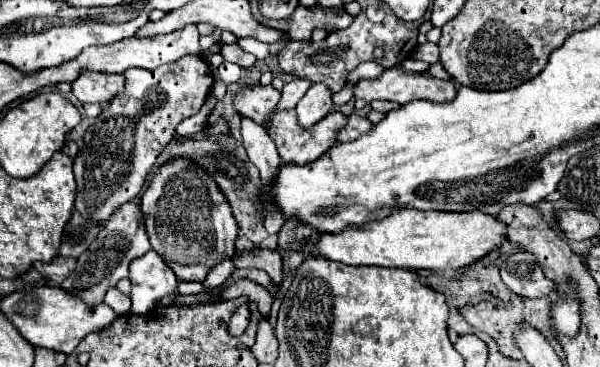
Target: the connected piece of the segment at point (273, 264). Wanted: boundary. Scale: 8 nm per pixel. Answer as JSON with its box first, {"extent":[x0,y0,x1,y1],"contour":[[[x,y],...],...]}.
{"extent":[232,247,284,283],"contour":[[[254,247],[250,251],[238,253],[232,261],[234,261],[236,269],[248,269],[248,267],[264,269],[272,277],[274,283],[282,283],[282,277],[284,277],[284,259],[282,259],[282,253],[278,249]]]}

